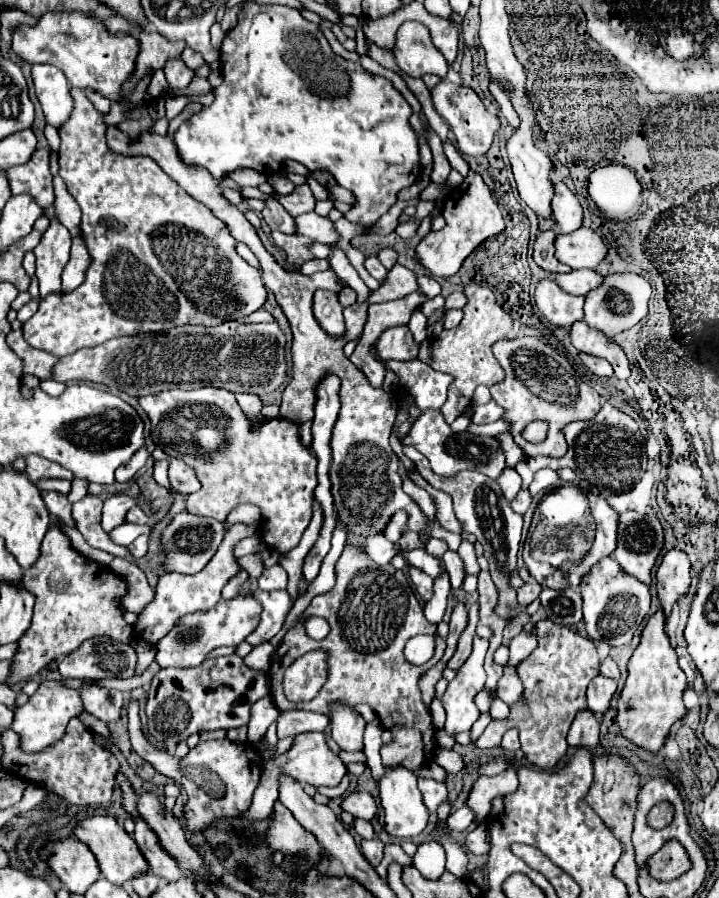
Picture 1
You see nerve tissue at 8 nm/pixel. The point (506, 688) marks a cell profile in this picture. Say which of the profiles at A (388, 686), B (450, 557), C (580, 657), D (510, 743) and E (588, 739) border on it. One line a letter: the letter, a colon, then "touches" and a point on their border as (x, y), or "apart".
A: apart
B: apart
C: touches (521, 682)
D: apart
E: apart

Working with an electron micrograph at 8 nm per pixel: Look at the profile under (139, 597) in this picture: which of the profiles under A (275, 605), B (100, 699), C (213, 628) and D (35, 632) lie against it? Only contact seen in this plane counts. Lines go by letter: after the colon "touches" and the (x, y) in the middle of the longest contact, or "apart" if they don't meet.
A: apart
B: apart
C: apart
D: touches (127, 586)

